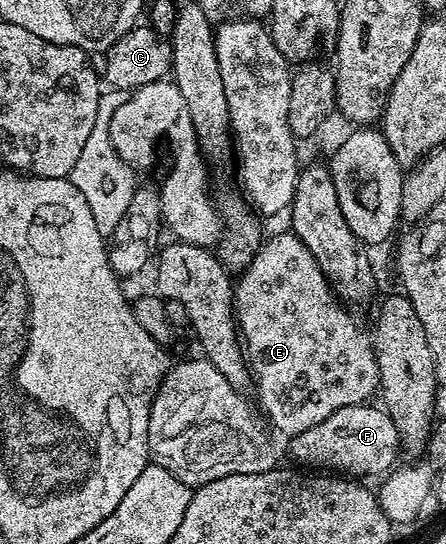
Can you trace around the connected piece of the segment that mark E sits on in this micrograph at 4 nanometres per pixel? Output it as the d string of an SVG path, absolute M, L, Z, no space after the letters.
M294 232L286 233L275 234L272 238L270 235L260 245L253 260L238 275L233 289L235 321L253 375L253 388L259 392L263 404L262 413L272 427L275 425L285 436L292 436L320 424L347 405L370 403L380 385L375 343L368 327L366 330L350 314L352 311L340 302L313 252L305 248Z

